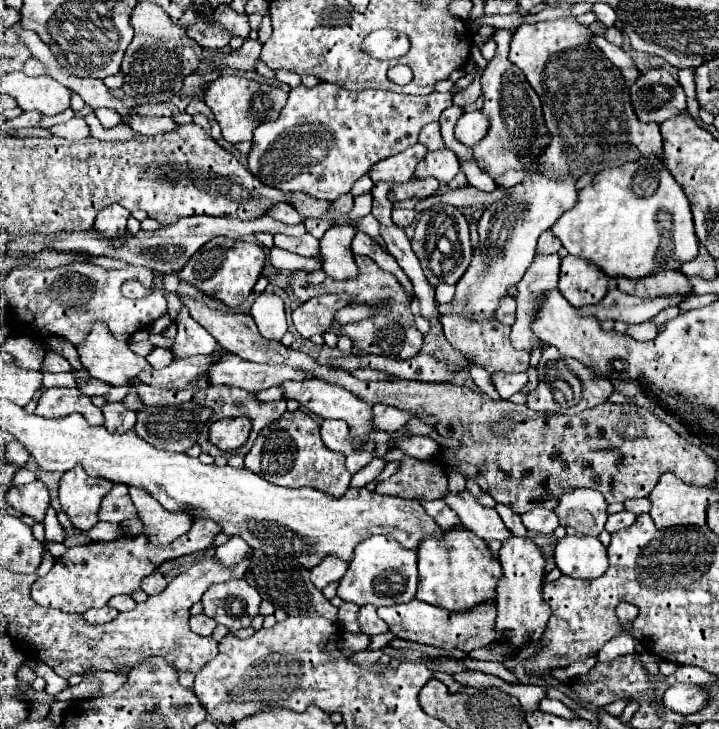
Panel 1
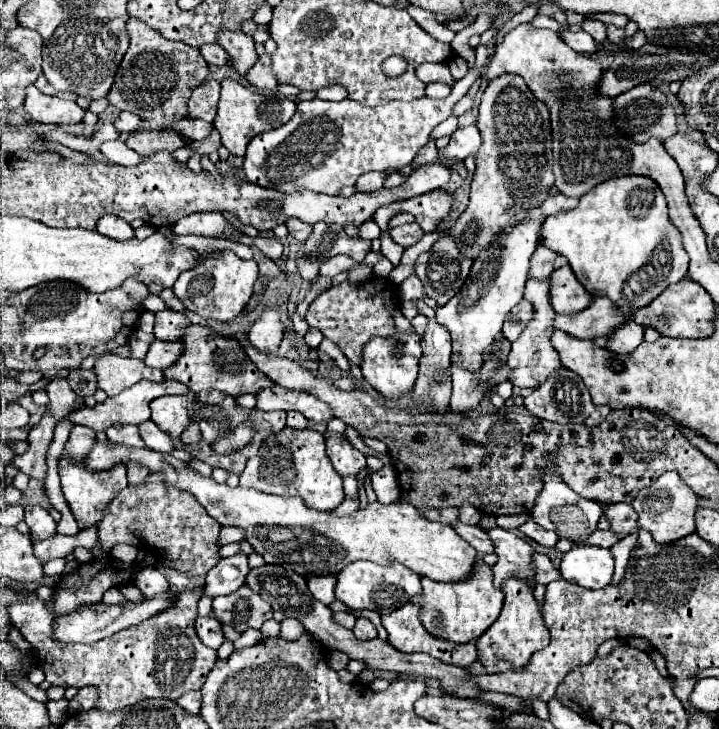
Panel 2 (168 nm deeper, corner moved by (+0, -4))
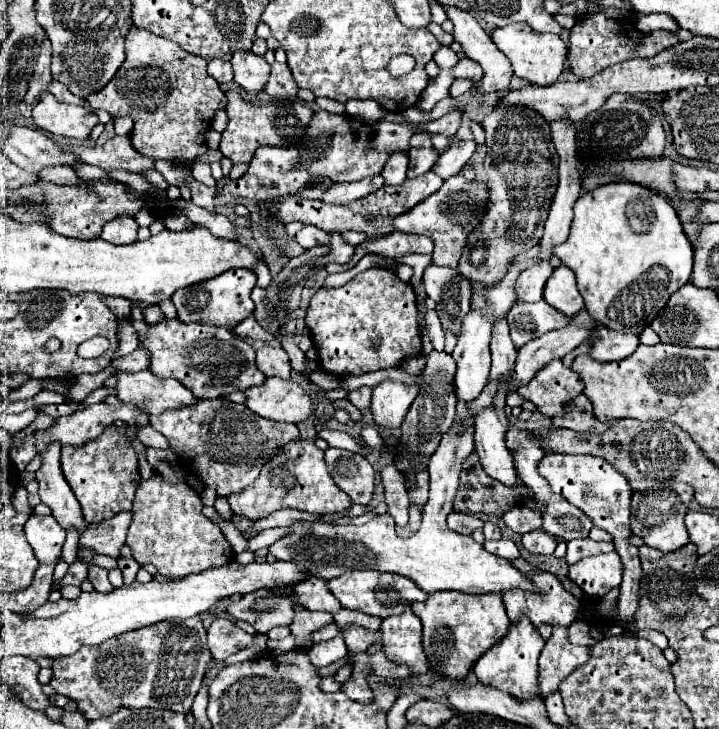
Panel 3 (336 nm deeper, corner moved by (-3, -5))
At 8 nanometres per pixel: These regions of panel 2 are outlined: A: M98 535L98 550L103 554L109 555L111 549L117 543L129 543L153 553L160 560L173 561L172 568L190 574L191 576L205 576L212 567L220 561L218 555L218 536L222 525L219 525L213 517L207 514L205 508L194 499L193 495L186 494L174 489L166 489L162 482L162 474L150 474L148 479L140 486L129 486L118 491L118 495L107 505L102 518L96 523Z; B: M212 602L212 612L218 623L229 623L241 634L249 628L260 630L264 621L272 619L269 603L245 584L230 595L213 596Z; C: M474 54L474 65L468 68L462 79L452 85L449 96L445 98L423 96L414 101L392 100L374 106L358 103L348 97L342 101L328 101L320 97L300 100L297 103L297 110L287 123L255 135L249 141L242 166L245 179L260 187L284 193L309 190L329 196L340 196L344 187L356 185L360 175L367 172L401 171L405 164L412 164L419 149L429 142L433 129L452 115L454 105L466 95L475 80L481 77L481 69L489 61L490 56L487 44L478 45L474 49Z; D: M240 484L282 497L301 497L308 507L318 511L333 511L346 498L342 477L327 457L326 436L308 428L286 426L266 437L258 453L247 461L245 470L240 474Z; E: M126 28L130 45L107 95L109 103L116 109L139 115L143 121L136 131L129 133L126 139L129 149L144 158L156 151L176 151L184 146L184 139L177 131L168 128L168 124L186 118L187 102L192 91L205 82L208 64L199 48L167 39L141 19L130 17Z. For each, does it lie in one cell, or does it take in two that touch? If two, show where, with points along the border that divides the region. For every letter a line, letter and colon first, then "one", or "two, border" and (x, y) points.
A: one
B: one
C: one
D: one
E: one

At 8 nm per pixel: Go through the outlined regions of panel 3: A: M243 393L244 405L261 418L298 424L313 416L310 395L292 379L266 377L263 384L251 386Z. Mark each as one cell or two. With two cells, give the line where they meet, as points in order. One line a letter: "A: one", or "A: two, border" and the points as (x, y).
A: one

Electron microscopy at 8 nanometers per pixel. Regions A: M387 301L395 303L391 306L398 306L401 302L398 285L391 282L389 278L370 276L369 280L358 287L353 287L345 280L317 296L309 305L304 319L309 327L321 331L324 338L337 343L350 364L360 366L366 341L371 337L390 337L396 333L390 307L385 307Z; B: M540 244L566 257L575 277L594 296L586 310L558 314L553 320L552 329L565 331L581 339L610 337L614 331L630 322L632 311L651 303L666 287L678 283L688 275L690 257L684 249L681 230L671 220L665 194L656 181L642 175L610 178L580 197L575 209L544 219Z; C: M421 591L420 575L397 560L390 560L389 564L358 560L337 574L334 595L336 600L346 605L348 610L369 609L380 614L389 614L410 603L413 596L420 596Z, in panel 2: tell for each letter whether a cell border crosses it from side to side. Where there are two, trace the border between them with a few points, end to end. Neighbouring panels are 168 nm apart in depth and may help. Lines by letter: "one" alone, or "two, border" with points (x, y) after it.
A: one
B: two, border (594, 296), (606, 296), (630, 317)
C: one

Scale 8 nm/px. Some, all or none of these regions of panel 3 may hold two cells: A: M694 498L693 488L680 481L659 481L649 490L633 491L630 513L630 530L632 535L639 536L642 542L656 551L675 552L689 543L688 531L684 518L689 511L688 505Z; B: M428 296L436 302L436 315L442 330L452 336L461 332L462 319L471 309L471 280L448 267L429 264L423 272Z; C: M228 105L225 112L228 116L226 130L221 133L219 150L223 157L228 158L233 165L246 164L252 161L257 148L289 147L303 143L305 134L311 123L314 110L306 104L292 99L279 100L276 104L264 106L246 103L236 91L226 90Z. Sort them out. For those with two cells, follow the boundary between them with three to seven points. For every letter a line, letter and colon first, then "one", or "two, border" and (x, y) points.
A: one
B: one
C: one

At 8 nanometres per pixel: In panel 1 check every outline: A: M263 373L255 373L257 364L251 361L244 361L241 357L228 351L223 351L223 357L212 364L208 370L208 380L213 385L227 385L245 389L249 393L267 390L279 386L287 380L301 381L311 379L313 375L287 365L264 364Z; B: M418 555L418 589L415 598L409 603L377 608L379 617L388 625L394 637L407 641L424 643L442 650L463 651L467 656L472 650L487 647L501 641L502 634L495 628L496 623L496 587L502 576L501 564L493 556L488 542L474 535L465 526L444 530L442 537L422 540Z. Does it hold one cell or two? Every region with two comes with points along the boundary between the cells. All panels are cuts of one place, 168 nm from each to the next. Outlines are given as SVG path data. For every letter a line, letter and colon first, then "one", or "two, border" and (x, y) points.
A: one
B: two, border (415, 598), (454, 612), (466, 611), (477, 604), (487, 601), (494, 603)

